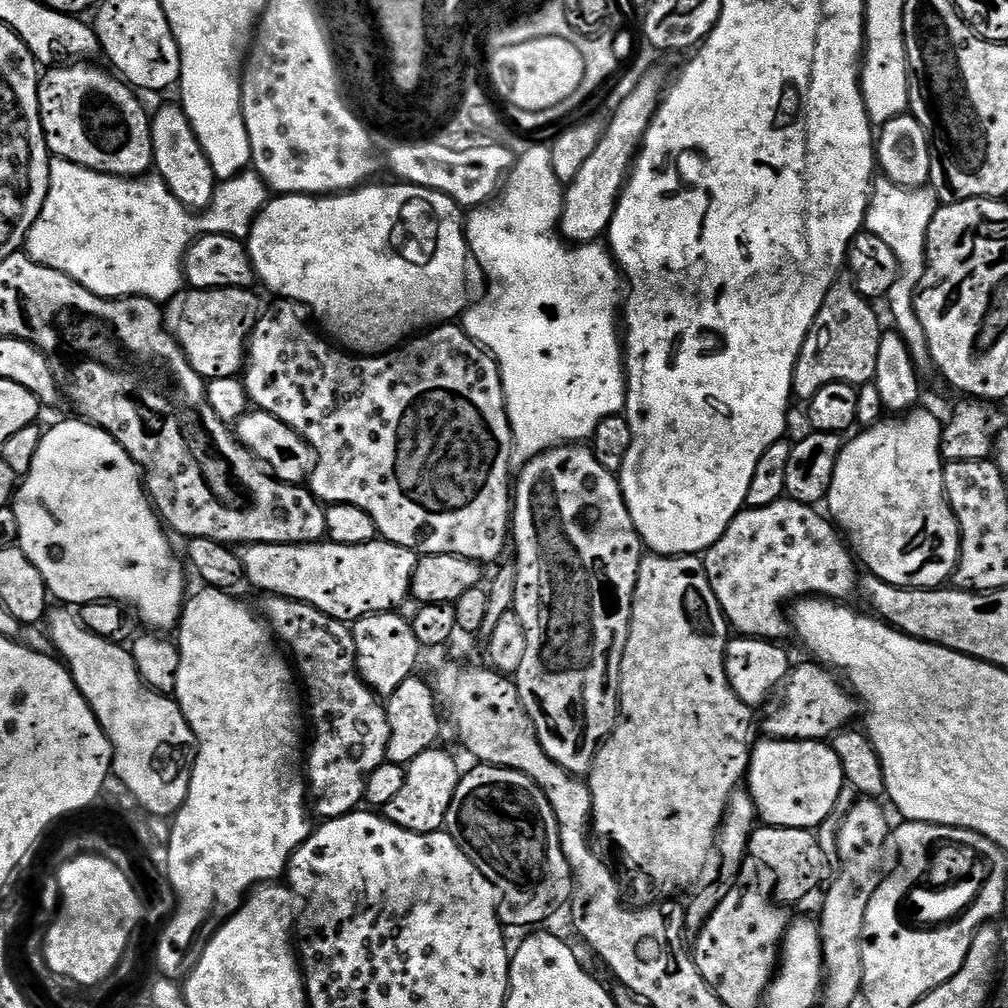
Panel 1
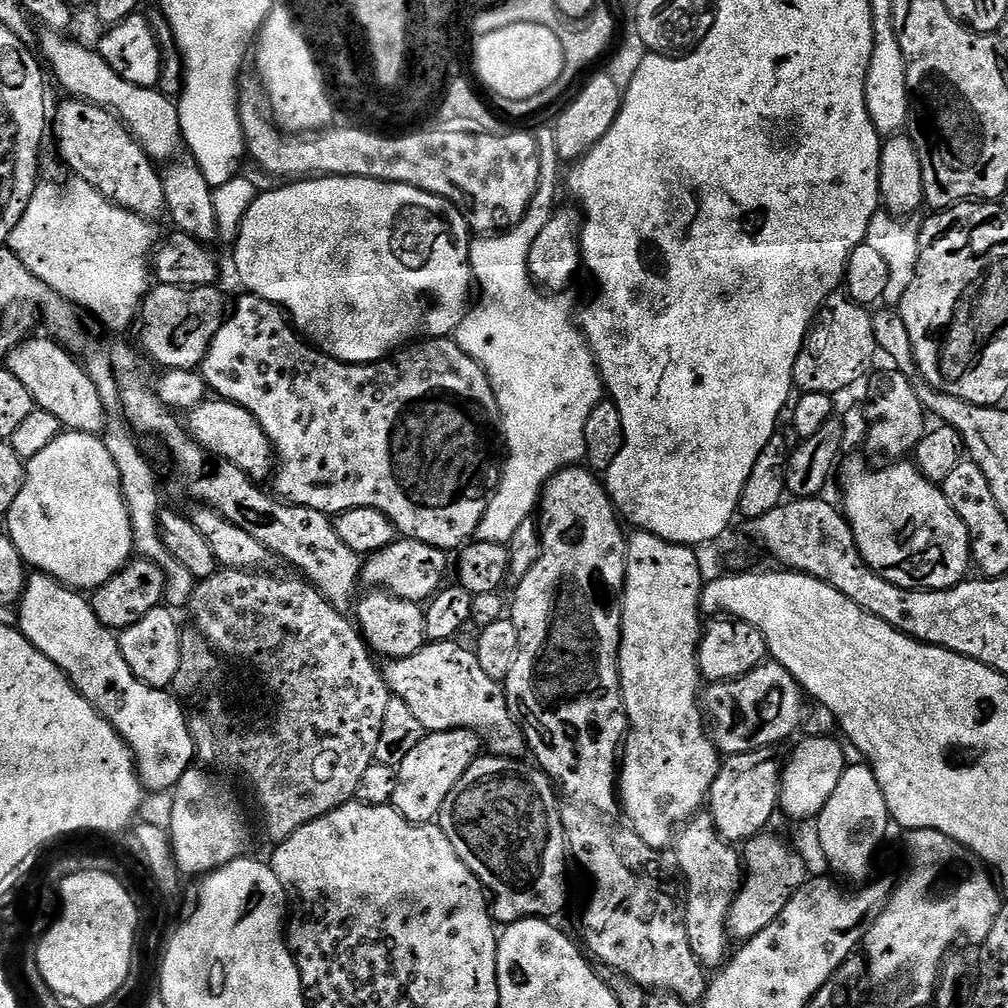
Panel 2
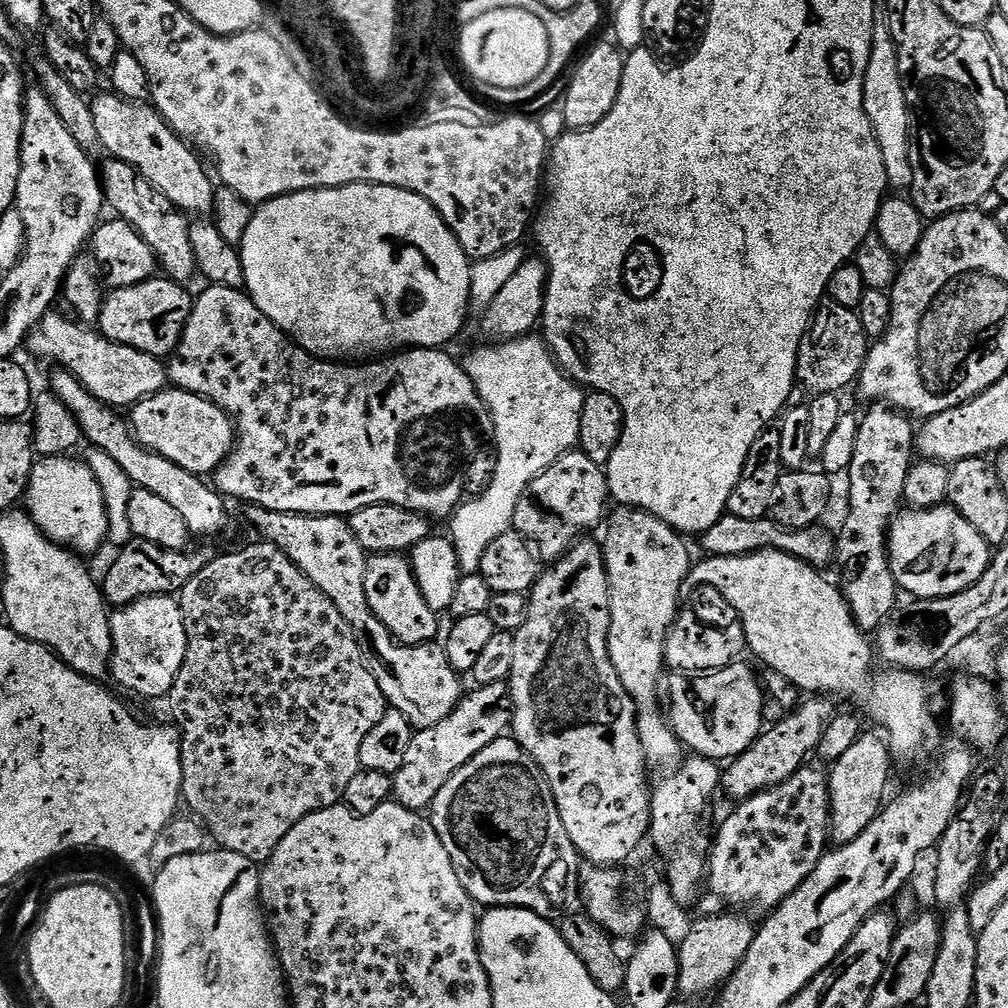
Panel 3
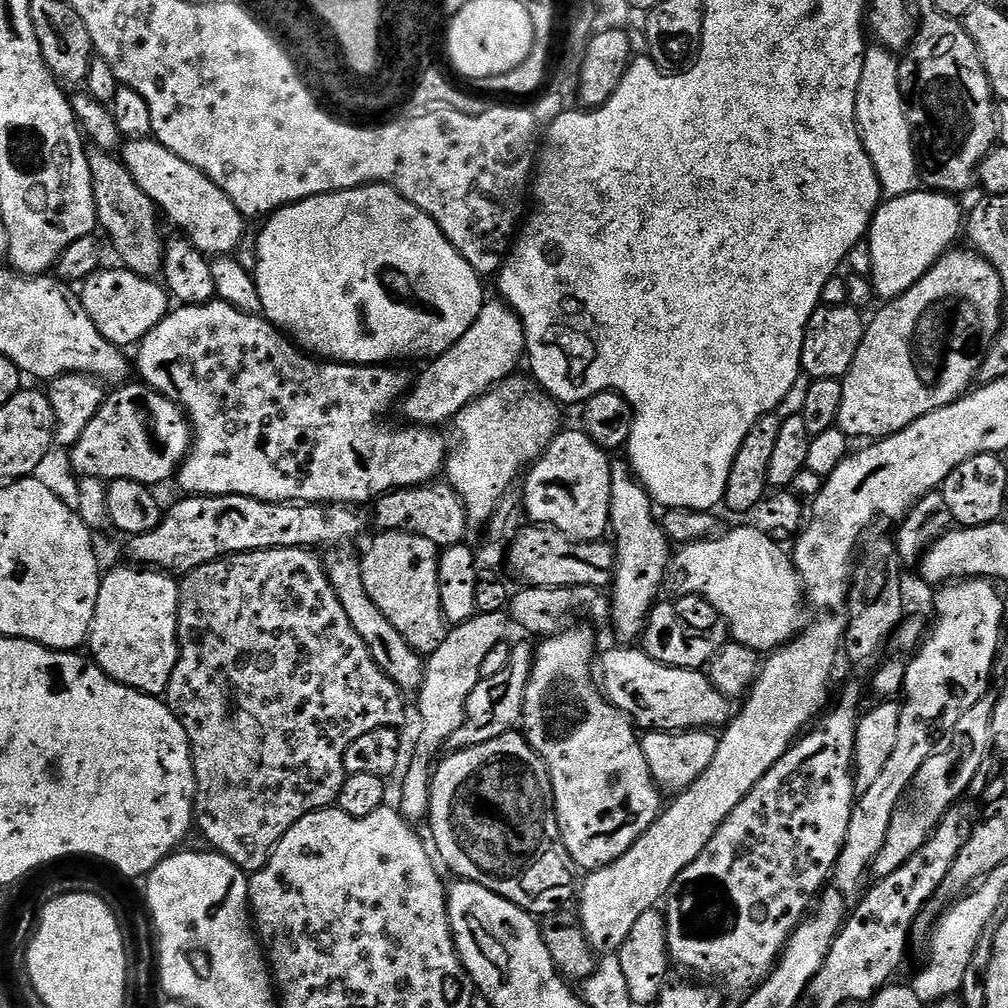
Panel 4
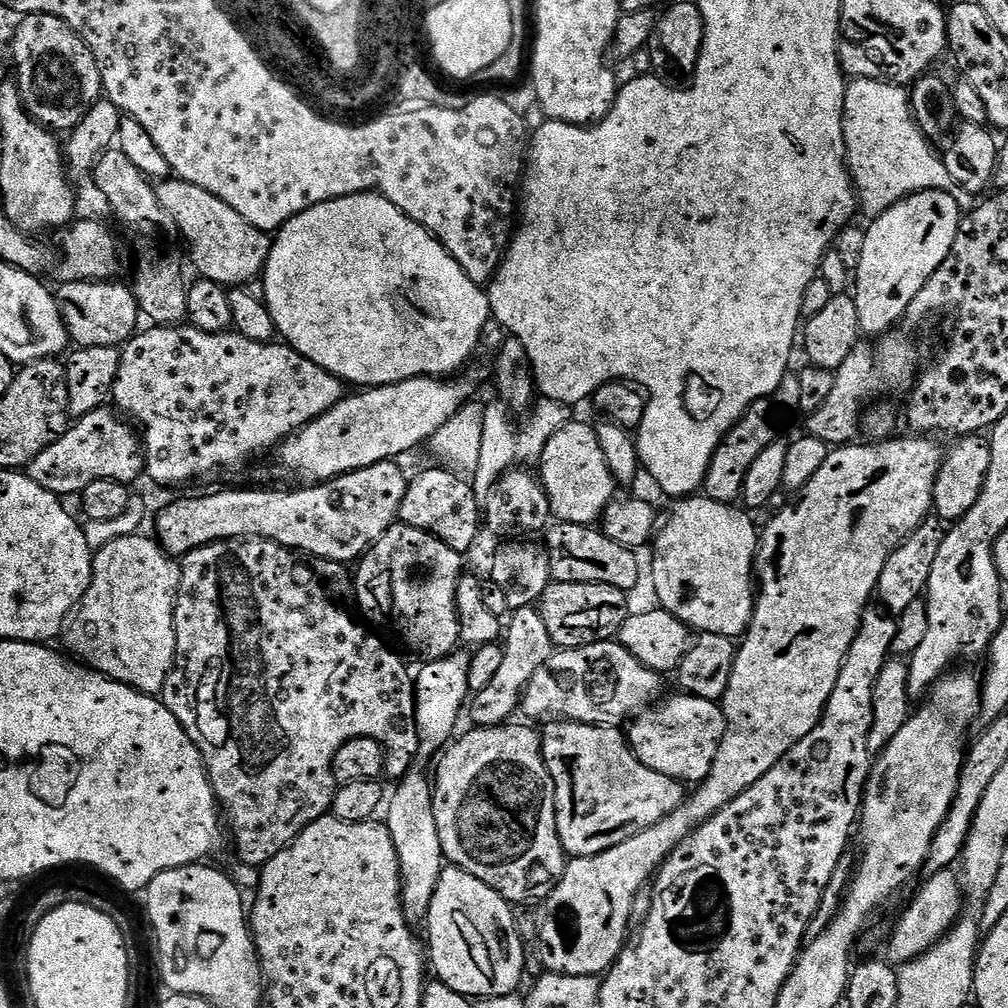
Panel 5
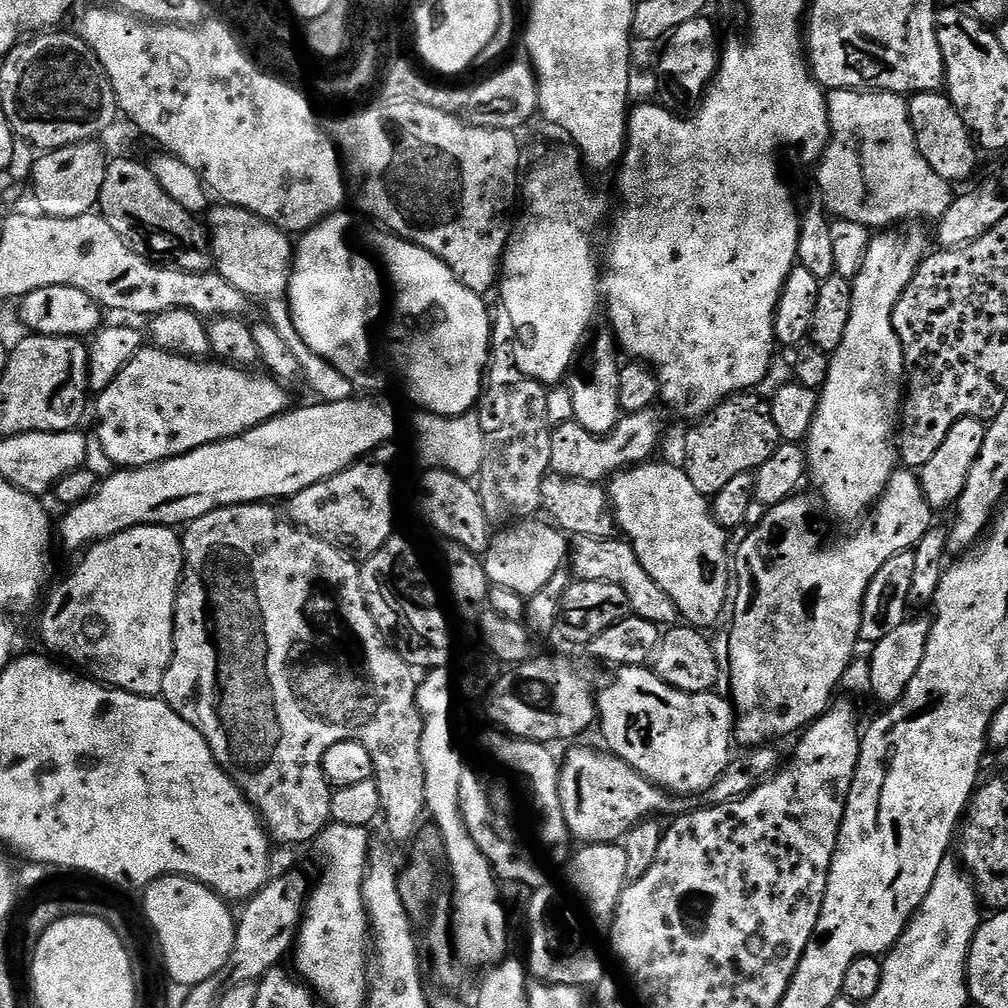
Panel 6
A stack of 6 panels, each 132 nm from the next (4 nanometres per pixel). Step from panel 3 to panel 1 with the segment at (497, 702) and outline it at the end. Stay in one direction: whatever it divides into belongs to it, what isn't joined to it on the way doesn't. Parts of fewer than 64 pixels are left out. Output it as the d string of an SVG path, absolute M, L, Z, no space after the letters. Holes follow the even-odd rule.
M440 746L428 748L406 765L402 790L395 796L394 802L384 807L383 816L411 832L441 831L454 798L454 790L460 785L461 775L462 768L456 765L450 753L443 752Z

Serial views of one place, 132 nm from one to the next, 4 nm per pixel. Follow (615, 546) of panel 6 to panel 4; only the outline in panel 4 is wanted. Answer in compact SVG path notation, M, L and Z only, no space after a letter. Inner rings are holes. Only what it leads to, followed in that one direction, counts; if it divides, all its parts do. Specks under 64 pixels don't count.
M527 526L512 540L508 548L508 564L524 579L525 585L534 588L599 588L607 589L616 573L616 550L611 543L598 540L571 540L557 528Z

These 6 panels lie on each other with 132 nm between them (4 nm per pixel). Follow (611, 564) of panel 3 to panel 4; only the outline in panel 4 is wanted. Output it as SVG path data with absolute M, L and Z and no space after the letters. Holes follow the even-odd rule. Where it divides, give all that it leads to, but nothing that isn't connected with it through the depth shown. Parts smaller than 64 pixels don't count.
M618 458L612 460L610 518L608 519L610 536L613 536L611 539L614 541L616 550L616 573L613 574L610 585L610 603L612 606L610 628L613 628L624 639L621 641L636 642L641 639L648 614L657 603L658 597L656 595L659 594L660 588L662 592L665 587L668 566L672 563L674 548L667 534L664 533L663 527L658 521L658 516L652 513L652 508L654 509L652 497L648 495L648 491L636 479L631 467L623 459L620 460Z

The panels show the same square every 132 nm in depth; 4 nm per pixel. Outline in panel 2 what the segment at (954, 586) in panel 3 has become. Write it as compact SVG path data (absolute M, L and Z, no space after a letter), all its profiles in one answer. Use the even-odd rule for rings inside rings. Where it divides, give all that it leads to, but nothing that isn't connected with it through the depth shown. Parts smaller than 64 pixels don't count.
M852 460L848 464L848 473L844 476L844 504L842 511L848 517L848 525L852 528L852 533L856 539L856 548L860 551L860 556L868 565L877 572L886 582L897 584L900 588L911 588L913 590L939 590L942 588L952 588L965 579L970 572L970 561L972 558L972 547L968 544L968 531L962 522L962 518L946 502L943 487L929 482L926 477L918 471L915 463L912 462L892 462L887 466L880 466L877 472L871 472L860 460Z

